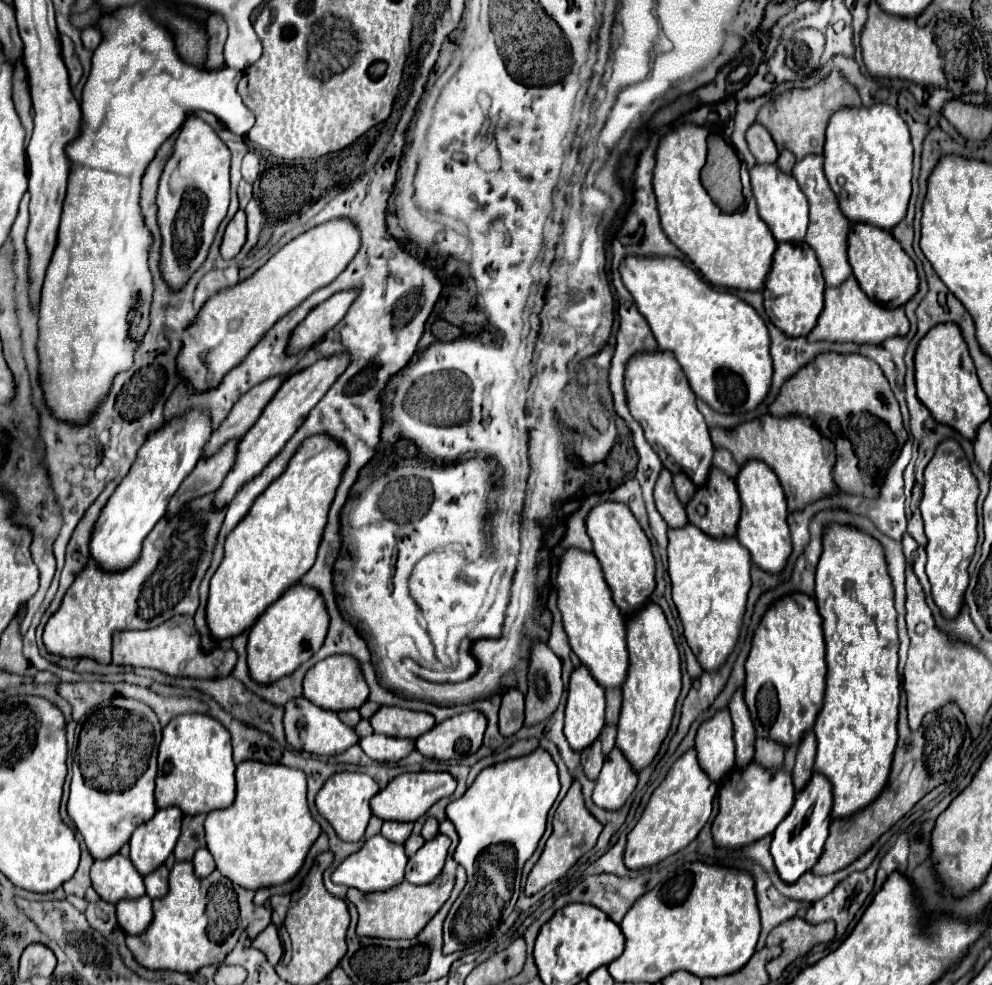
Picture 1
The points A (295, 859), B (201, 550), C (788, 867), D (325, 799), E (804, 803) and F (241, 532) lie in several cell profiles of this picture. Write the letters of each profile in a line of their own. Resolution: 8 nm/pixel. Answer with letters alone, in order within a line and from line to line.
A
B
C E
D
F

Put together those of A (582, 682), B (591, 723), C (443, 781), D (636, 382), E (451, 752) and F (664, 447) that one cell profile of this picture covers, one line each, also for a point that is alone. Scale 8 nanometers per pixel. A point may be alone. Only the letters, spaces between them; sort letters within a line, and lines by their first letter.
A B
C
D F
E

